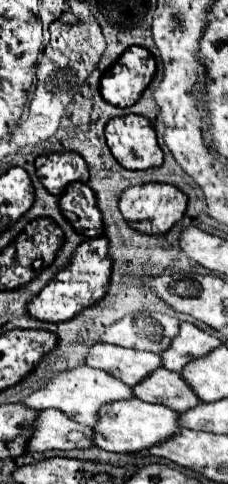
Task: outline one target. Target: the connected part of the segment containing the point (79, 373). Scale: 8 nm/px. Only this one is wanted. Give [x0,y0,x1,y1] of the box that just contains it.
[23,366,135,428]

